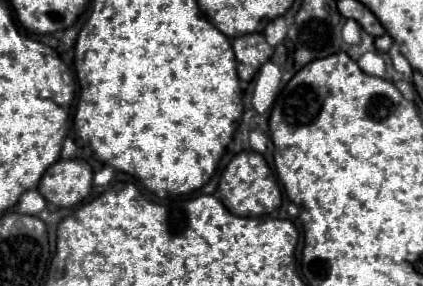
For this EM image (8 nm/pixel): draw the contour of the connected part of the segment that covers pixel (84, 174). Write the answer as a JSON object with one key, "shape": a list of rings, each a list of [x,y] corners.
{"shape":[[[57,160],[39,182],[39,194],[59,206],[69,208],[83,202],[93,186],[93,170],[85,160]]]}

